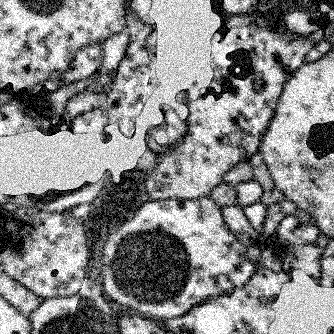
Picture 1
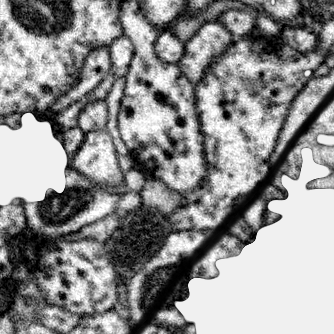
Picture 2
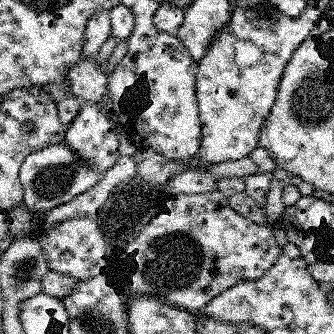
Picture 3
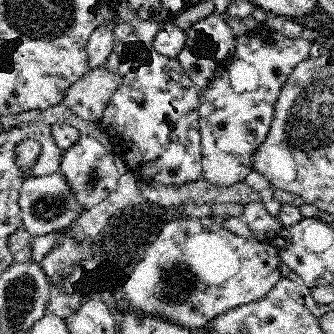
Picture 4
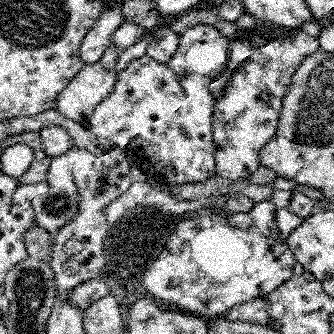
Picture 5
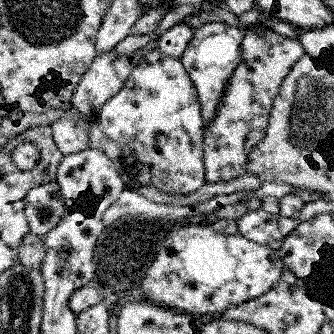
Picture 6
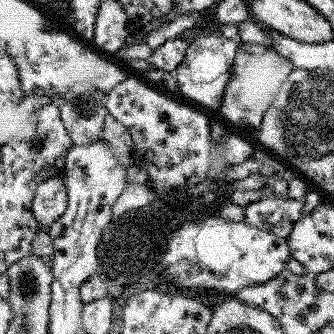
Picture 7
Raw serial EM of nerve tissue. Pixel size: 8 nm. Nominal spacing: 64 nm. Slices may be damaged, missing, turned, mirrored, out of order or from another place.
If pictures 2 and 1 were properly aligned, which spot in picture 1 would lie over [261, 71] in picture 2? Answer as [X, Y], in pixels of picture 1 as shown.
[257, 51]

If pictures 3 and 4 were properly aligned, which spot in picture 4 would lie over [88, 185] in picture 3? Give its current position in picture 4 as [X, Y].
[86, 208]

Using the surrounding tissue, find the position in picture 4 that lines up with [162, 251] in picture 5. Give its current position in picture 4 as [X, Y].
[151, 256]

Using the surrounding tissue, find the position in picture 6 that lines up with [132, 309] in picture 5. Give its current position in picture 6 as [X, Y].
[121, 314]

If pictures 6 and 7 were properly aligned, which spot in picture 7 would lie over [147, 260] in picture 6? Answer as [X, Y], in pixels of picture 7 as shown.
[154, 249]

